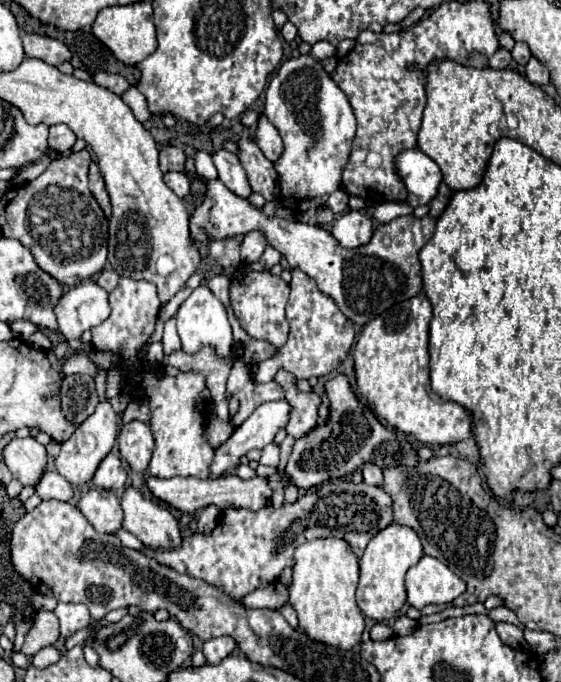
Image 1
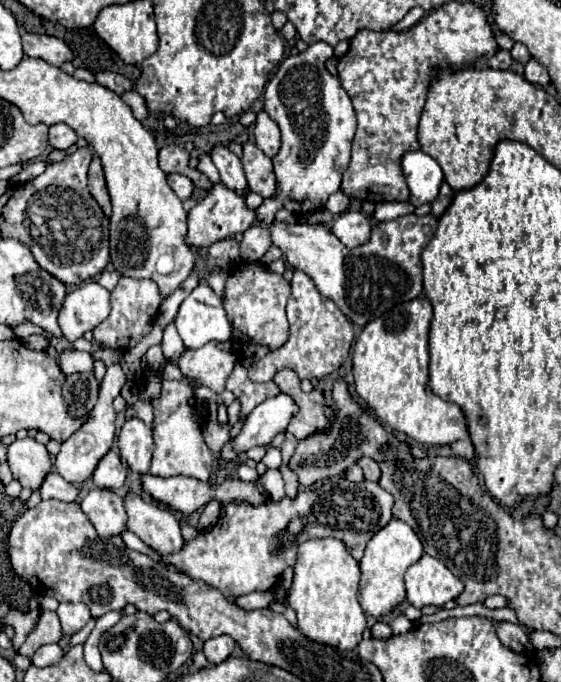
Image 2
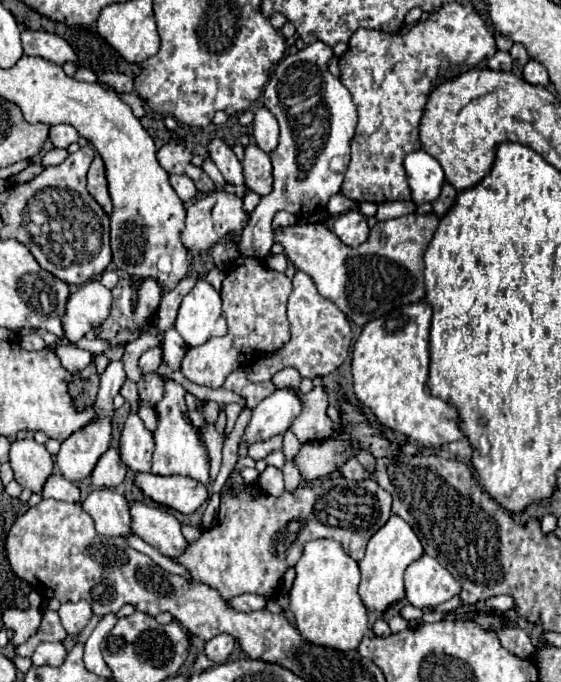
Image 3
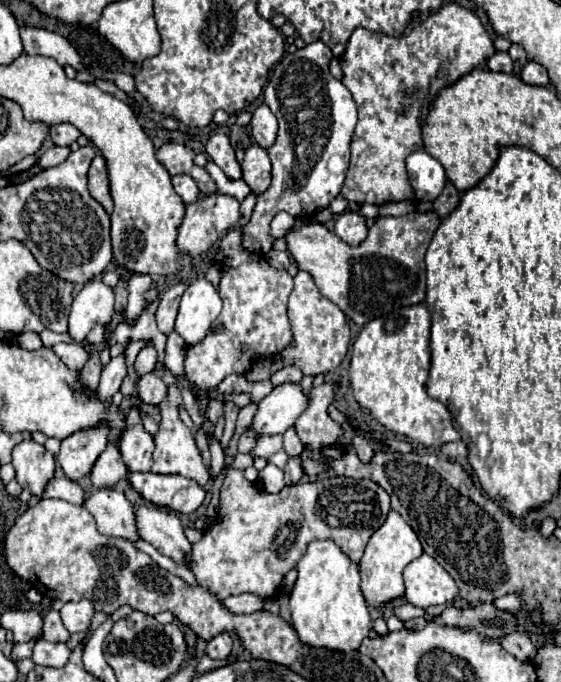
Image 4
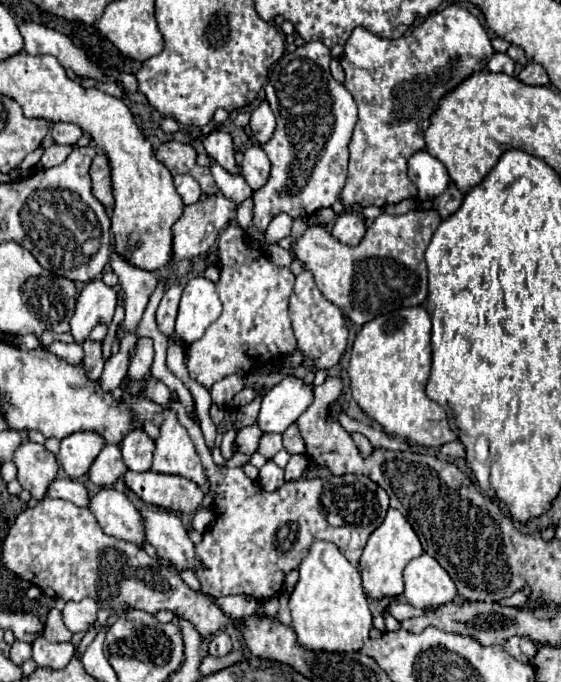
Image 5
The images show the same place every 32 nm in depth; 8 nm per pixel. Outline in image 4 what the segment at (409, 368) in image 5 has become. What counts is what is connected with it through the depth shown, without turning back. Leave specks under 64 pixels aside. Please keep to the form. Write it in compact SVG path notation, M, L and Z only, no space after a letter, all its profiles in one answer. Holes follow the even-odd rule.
M426 304L404 306L368 322L352 346L350 378L352 378L352 392L356 402L362 408L370 410L370 414L386 430L394 434L402 434L412 442L440 448L442 444L460 440L460 432L454 428L454 416L450 408L440 400L434 400L428 396L426 392L428 368L430 368L430 310L426 308Z

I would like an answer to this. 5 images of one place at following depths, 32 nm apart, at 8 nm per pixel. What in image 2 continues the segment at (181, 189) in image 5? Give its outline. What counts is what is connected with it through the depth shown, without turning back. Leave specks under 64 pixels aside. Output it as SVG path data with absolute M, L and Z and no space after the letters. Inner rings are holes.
M168 174L166 180L168 180L168 186L176 192L176 196L180 200L188 200L192 196L192 180L190 178L186 178L182 174Z

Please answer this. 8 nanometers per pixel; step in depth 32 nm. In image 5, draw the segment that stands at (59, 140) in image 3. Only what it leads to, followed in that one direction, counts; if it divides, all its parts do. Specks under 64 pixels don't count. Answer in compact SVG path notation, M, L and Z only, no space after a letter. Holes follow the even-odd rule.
M58 122L58 124L52 124L50 128L50 134L54 138L56 144L76 144L76 140L82 136L82 130L76 126L76 124L68 124L68 122Z

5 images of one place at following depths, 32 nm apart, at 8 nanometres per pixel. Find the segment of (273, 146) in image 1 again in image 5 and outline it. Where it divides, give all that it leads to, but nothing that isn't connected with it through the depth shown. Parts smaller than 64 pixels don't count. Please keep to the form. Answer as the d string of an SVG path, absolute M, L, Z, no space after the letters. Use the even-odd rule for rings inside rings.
M262 102L258 108L254 108L252 112L252 120L250 120L250 130L254 140L264 146L270 142L274 130L276 130L276 118L268 106L268 102Z

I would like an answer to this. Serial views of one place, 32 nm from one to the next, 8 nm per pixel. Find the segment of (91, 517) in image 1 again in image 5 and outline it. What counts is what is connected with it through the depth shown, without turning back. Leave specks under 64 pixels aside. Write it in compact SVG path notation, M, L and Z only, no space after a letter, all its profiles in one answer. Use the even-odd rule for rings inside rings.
M104 488L90 496L88 510L96 516L104 534L128 540L132 544L144 542L144 530L140 524L140 512L126 498L126 494L112 488Z

